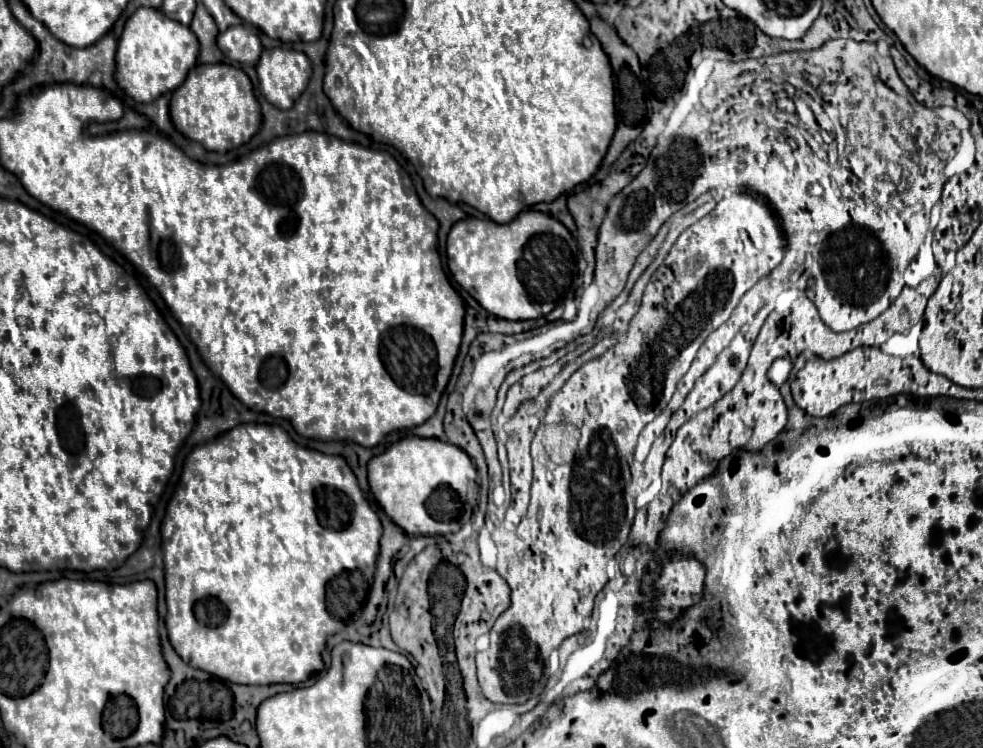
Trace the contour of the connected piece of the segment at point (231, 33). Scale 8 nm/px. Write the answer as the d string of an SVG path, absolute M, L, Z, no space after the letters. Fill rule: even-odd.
M231 26L217 36L217 46L221 52L241 64L257 64L257 56L261 56L261 42L255 32L247 26Z

